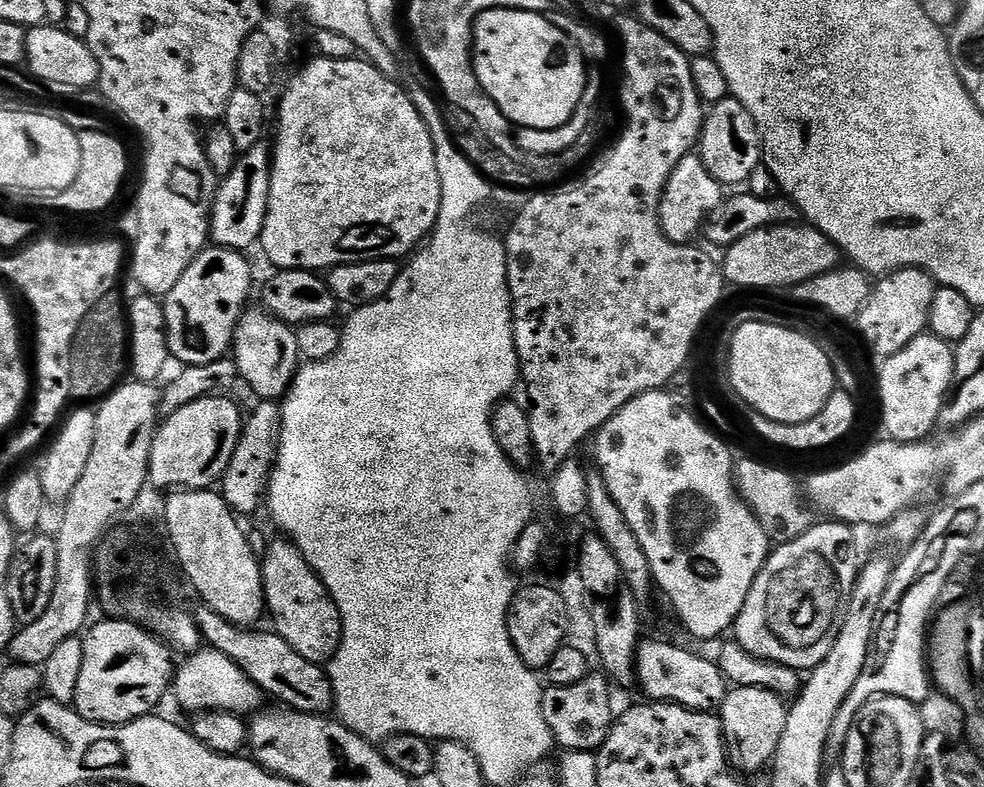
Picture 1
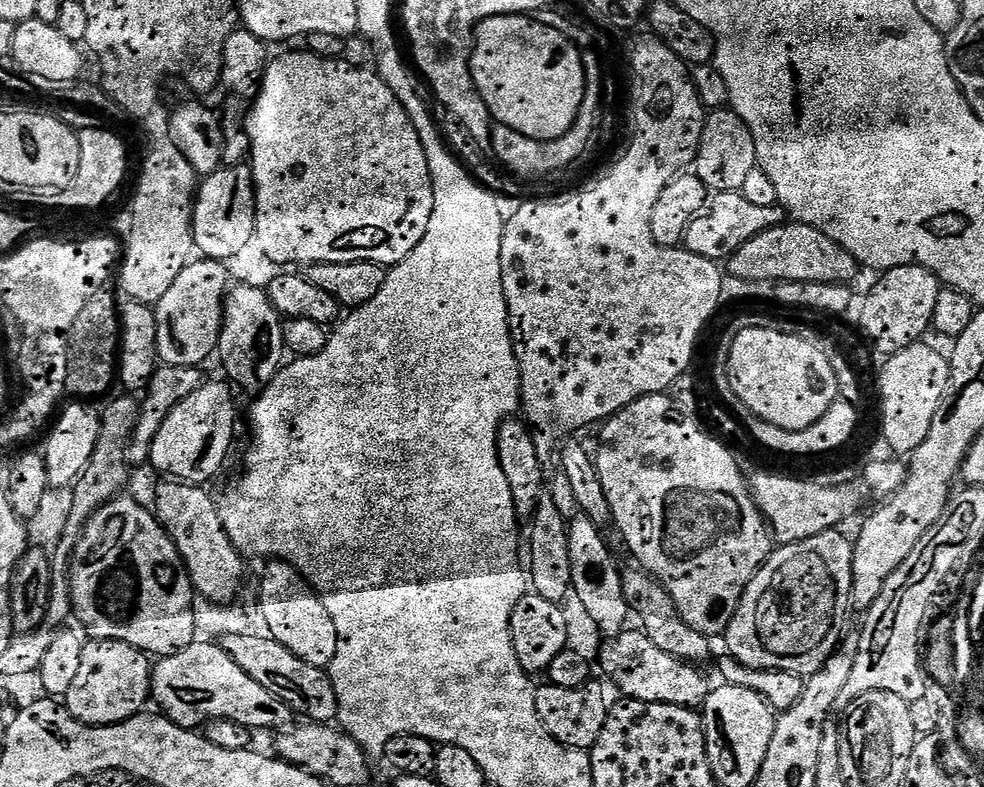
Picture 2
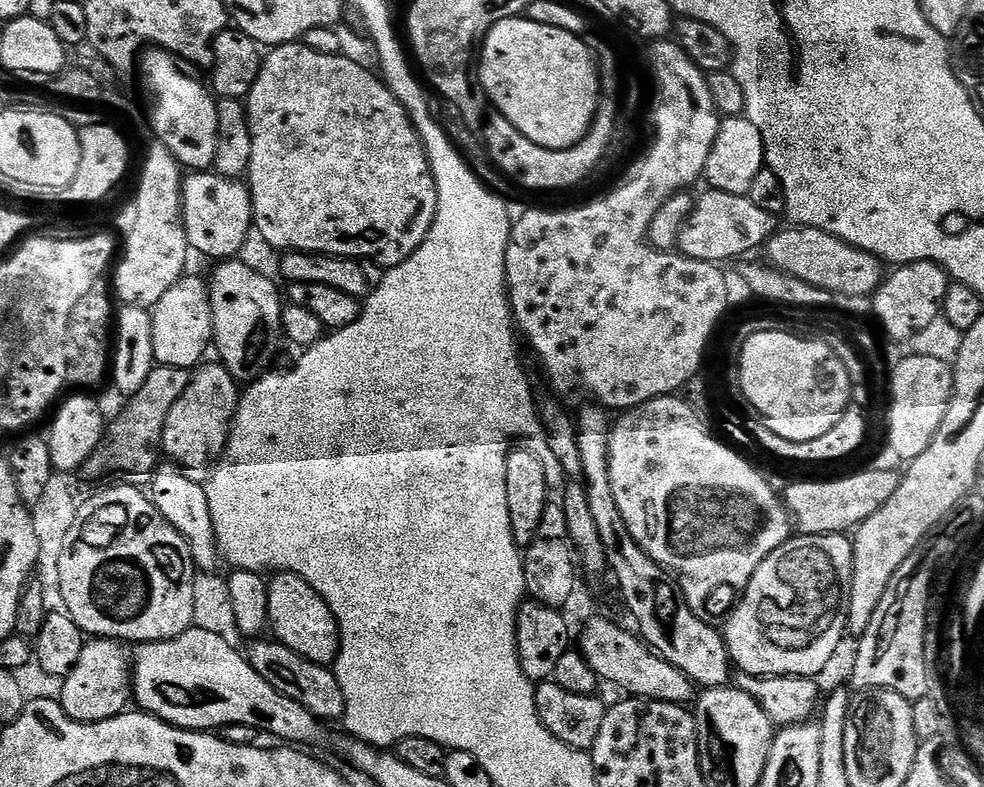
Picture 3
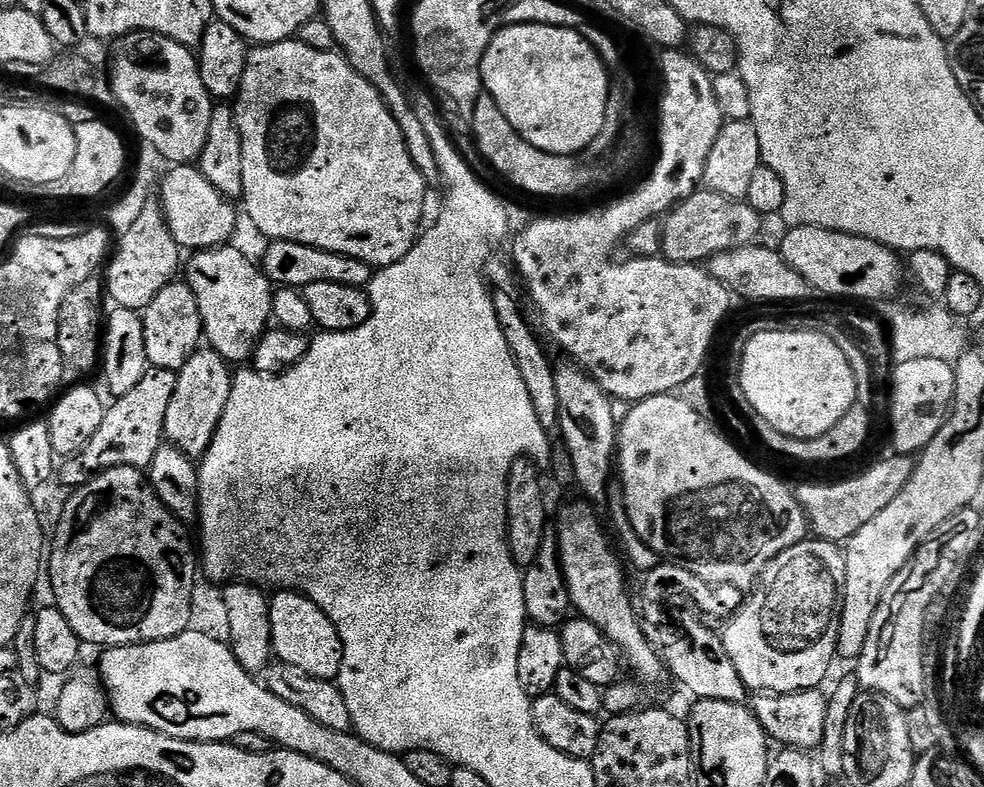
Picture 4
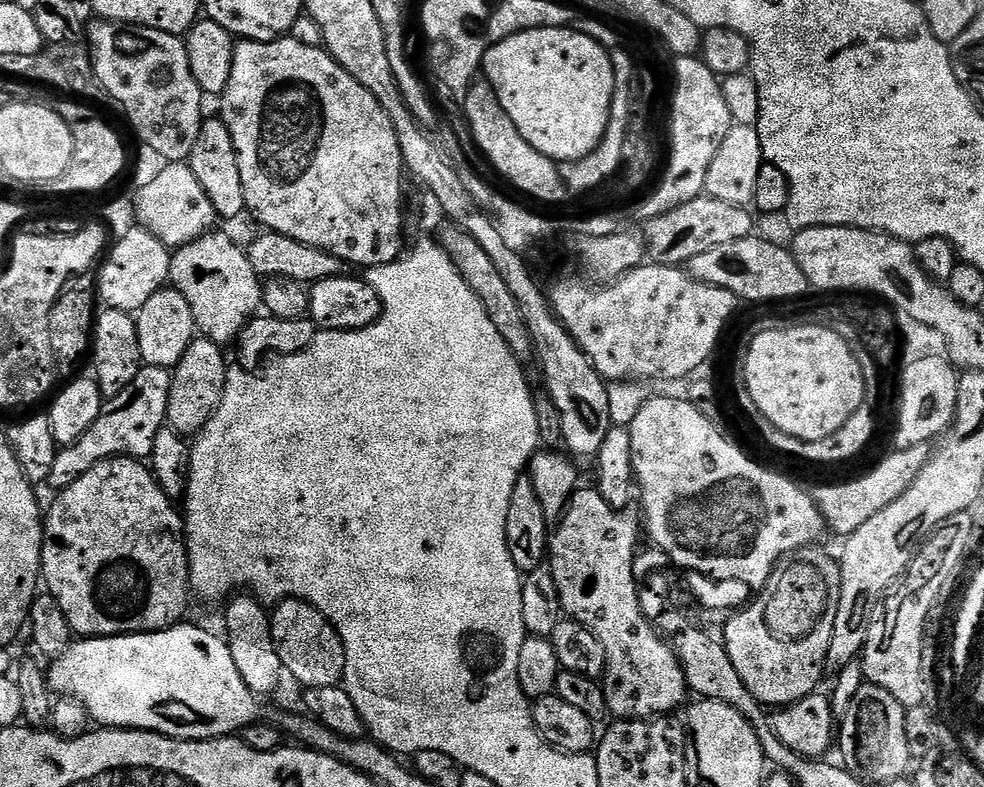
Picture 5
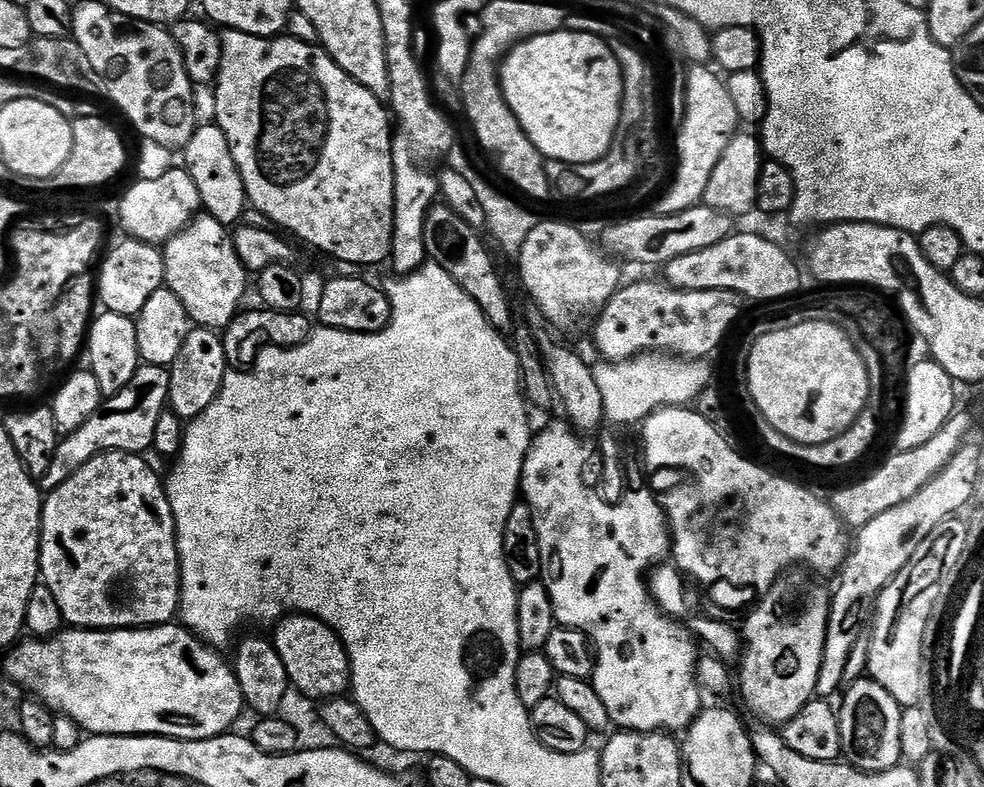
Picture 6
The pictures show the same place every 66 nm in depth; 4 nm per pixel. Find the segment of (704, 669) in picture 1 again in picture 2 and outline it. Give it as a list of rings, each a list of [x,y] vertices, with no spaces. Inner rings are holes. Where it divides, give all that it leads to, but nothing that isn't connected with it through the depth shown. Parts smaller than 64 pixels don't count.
[[[625,630],[609,636],[600,648],[600,668],[616,683],[621,697],[655,704],[669,704],[683,708],[703,709],[710,691],[710,683],[699,667],[666,654],[650,642],[647,632]]]

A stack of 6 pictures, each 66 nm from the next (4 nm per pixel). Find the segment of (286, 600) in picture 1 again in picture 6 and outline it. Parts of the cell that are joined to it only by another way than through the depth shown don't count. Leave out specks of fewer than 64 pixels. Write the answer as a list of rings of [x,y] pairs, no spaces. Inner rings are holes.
[[[289,614],[275,625],[274,645],[282,658],[291,687],[297,688],[313,702],[340,698],[349,691],[352,671],[348,652],[338,634],[316,616]]]

